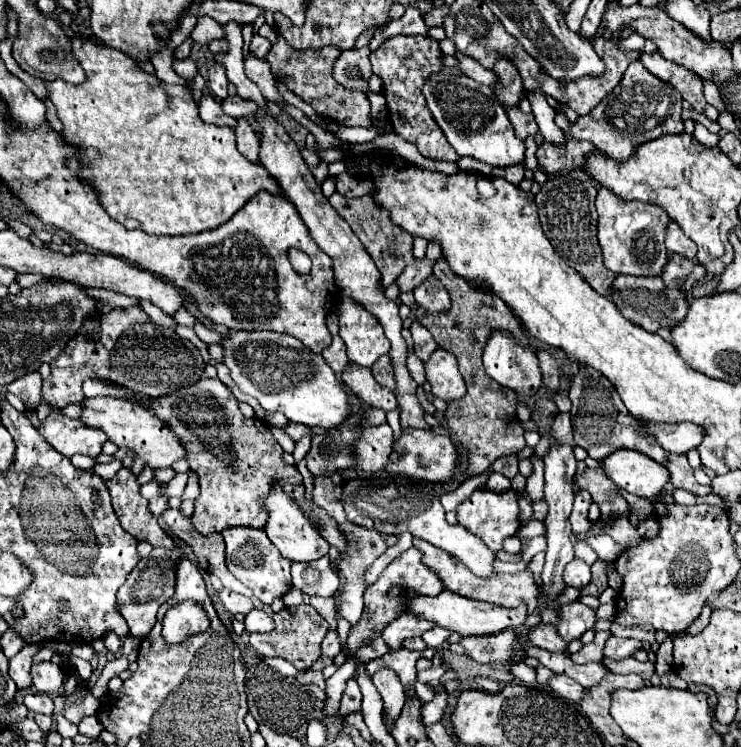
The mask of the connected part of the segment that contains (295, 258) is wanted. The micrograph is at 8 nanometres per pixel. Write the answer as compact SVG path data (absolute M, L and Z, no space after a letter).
M293 249L293 251L289 253L289 259L291 259L291 265L293 265L293 269L295 269L297 273L307 273L307 271L311 269L311 259L309 259L309 255L303 253L303 251L299 251L299 249Z

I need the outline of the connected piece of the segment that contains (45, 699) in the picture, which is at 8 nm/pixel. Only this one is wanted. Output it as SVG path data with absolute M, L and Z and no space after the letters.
M27 693L23 699L25 707L33 713L53 715L53 699L47 693Z

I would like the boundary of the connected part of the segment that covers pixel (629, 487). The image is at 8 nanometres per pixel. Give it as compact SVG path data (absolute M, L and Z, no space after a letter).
M613 451L601 465L617 487L643 499L655 499L669 483L669 471L639 451Z

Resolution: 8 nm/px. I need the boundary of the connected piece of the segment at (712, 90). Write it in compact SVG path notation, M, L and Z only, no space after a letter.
M705 83L705 99L707 99L707 103L709 105L713 105L713 107L717 107L719 111L723 111L723 99L721 99L721 95L719 95L719 89L713 85L713 83Z

